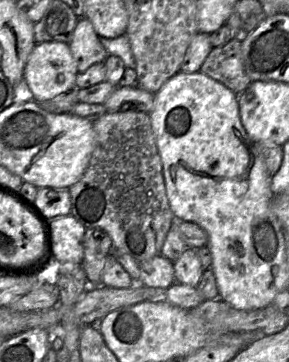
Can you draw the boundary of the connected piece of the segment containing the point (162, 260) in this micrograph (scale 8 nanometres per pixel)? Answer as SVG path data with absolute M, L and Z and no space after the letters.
M162 255L139 263L139 268L138 283L155 291L165 291L175 283L173 262Z

